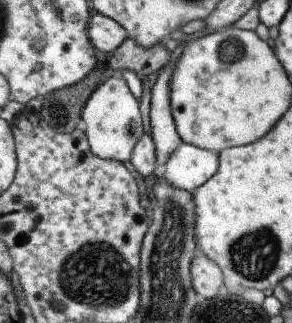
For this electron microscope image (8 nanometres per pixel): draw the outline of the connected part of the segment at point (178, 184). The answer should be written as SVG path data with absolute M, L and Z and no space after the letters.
M181 142L165 163L163 178L175 188L193 192L217 173L217 153Z

